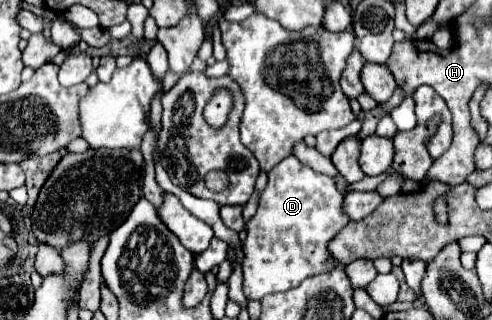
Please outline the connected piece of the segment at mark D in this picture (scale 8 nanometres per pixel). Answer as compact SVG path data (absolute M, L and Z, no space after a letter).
M289 156L281 160L271 172L269 172L269 184L265 192L261 194L257 214L247 222L247 240L243 242L245 248L245 260L243 260L243 292L247 300L261 300L267 294L273 292L285 292L295 286L299 286L307 276L327 272L335 268L337 264L331 262L331 256L327 252L327 244L339 228L347 224L347 218L341 212L343 194L337 190L335 180L331 176L319 174L309 166L303 166L295 156Z

